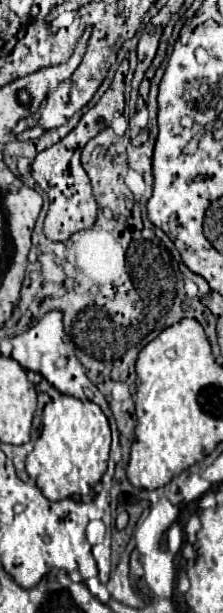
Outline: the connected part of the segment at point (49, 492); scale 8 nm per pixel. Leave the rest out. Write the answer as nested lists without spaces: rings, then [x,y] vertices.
[[[60,396],[58,400],[48,402],[44,408],[42,432],[34,444],[34,450],[26,458],[26,472],[38,484],[38,488],[42,490],[42,494],[48,500],[64,500],[64,498],[72,498],[76,494],[87,495],[92,491],[94,484],[100,482],[100,478],[106,472],[110,445],[111,432],[110,426],[108,426],[108,418],[100,410],[100,406],[96,406],[90,400],[82,402],[74,396]]]

